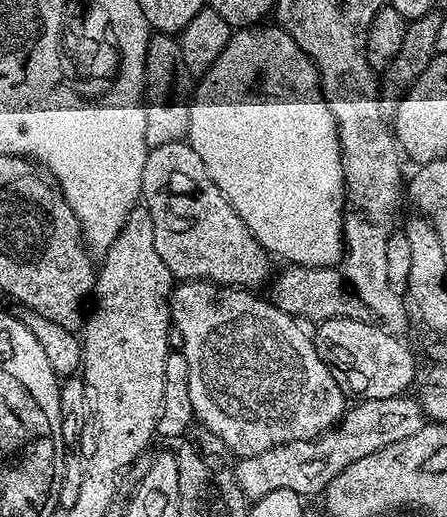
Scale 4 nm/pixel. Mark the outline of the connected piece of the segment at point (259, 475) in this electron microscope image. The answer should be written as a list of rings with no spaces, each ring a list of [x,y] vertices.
[[[411,395],[362,400],[358,404],[354,404],[334,428],[319,438],[295,440],[293,443],[270,448],[257,456],[240,458],[235,465],[235,474],[247,499],[256,501],[277,490],[291,490],[305,499],[310,498],[309,495],[320,496],[329,483],[350,464],[415,435],[425,424],[423,406]]]

